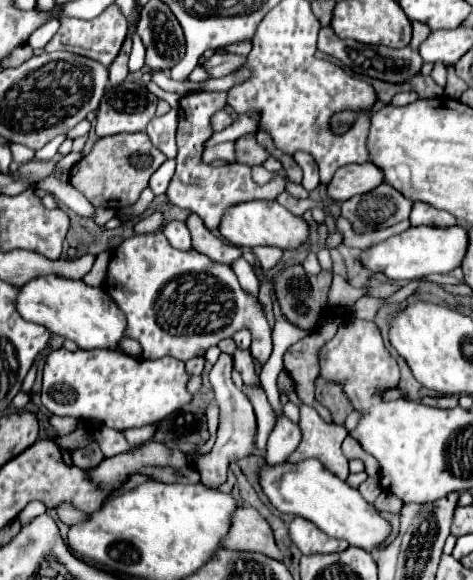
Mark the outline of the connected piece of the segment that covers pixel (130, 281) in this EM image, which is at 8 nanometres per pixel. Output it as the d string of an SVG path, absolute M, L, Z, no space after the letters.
M160 231L124 239L112 251L112 261L104 287L128 317L126 337L134 337L140 341L146 359L160 359L172 355L182 361L188 361L192 357L204 355L208 347L216 345L216 337L232 335L232 327L236 327L236 331L248 329L252 333L252 357L256 357L258 361L266 363L272 353L272 329L266 321L260 299L240 287L236 273L228 265L216 263L210 257L198 253L196 249L174 249Z

